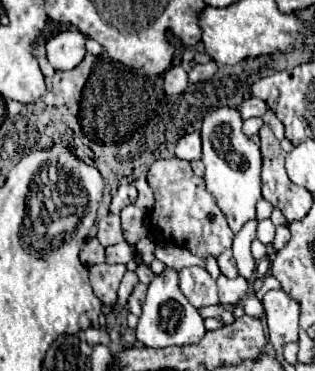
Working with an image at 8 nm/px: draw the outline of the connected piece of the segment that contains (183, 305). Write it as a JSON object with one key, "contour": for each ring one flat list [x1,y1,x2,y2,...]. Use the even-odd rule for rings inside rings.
{"contour":[[165,268,159,276,155,276,147,290,147,300,143,304,143,314,137,324,137,340,151,348,165,348,175,344,197,344,205,336,203,318,197,314,197,308,181,294,179,278,175,268]]}

